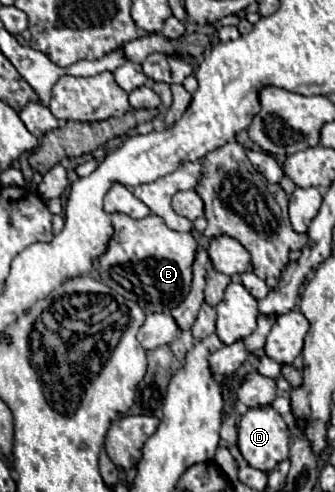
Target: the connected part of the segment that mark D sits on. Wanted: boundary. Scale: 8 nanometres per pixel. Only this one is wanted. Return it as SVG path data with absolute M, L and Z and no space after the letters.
M271 406L263 408L251 408L247 414L241 416L239 420L239 452L247 460L249 466L263 470L263 472L273 472L275 466L289 456L289 428L281 414L277 414Z

